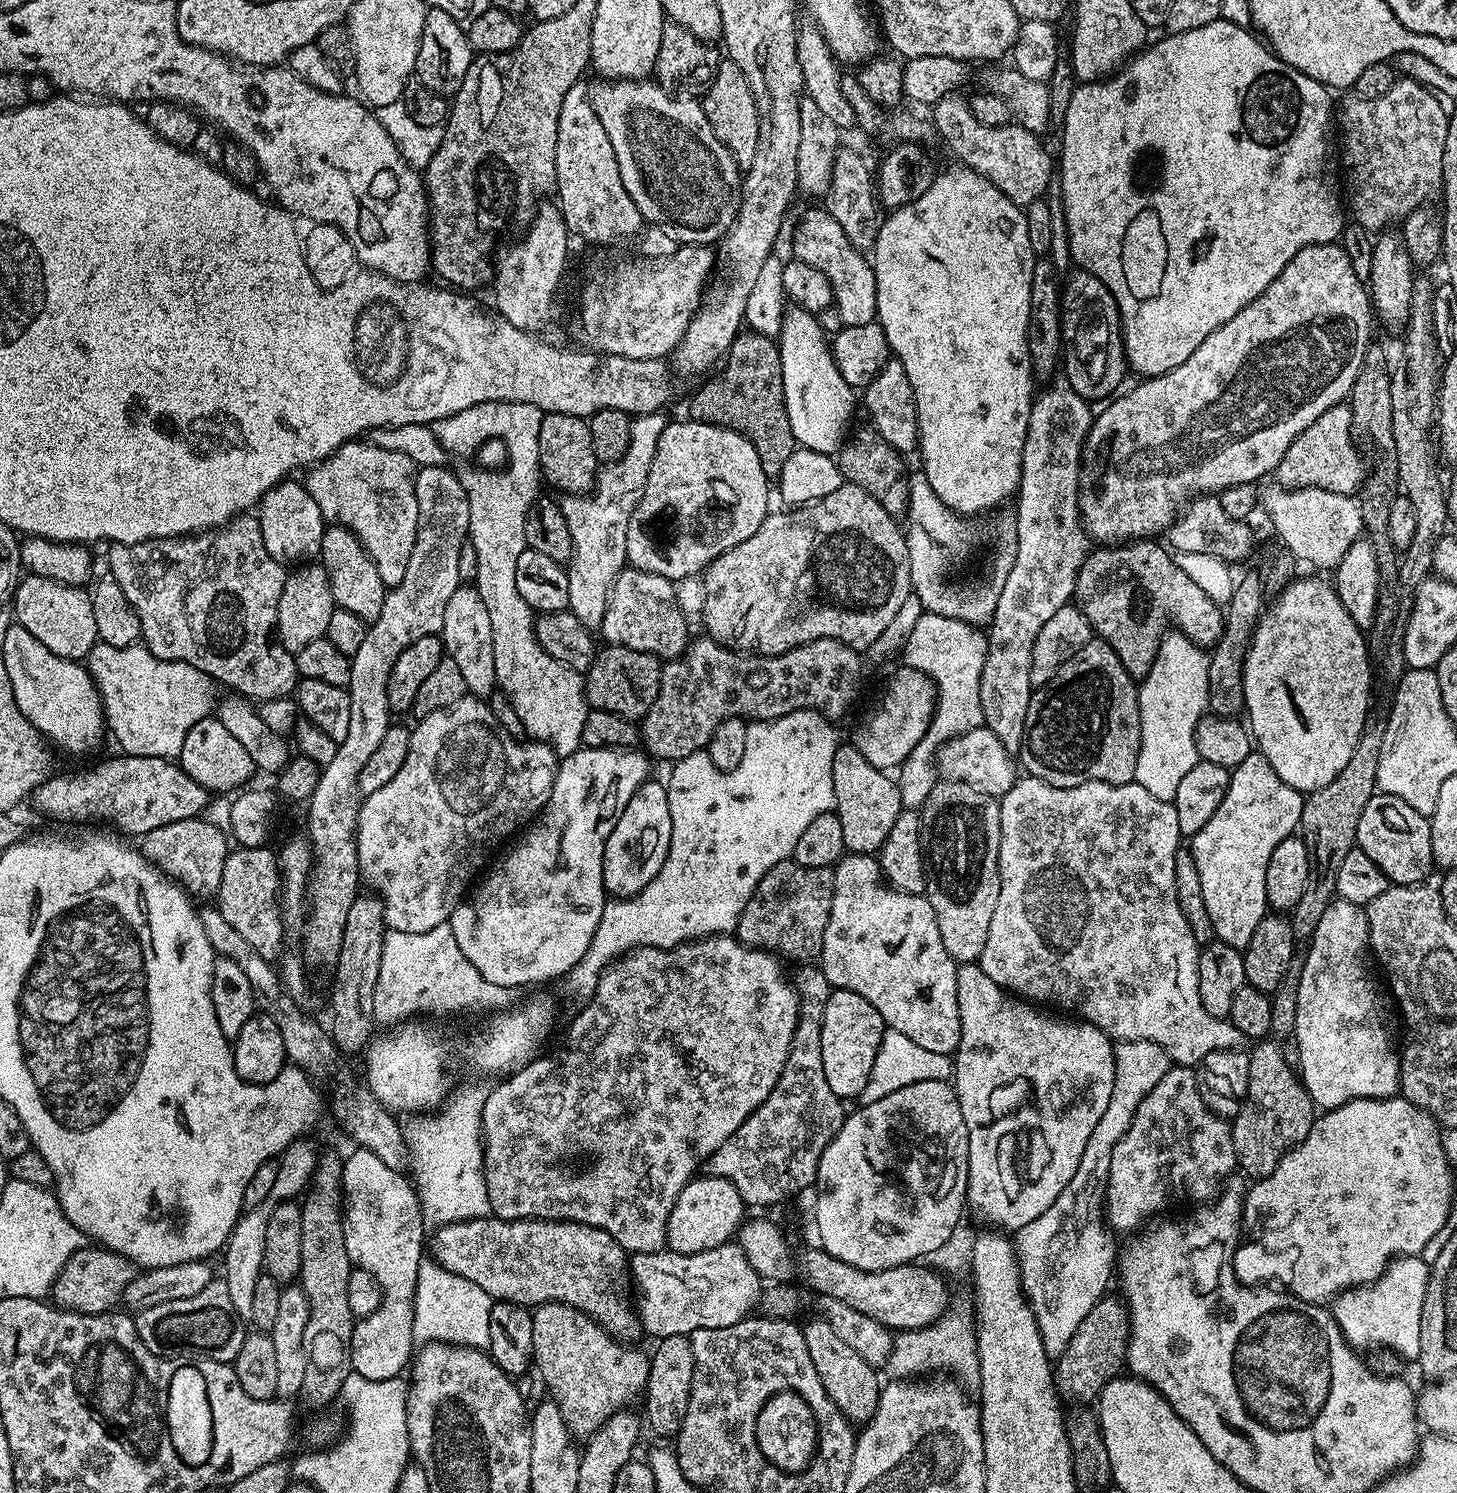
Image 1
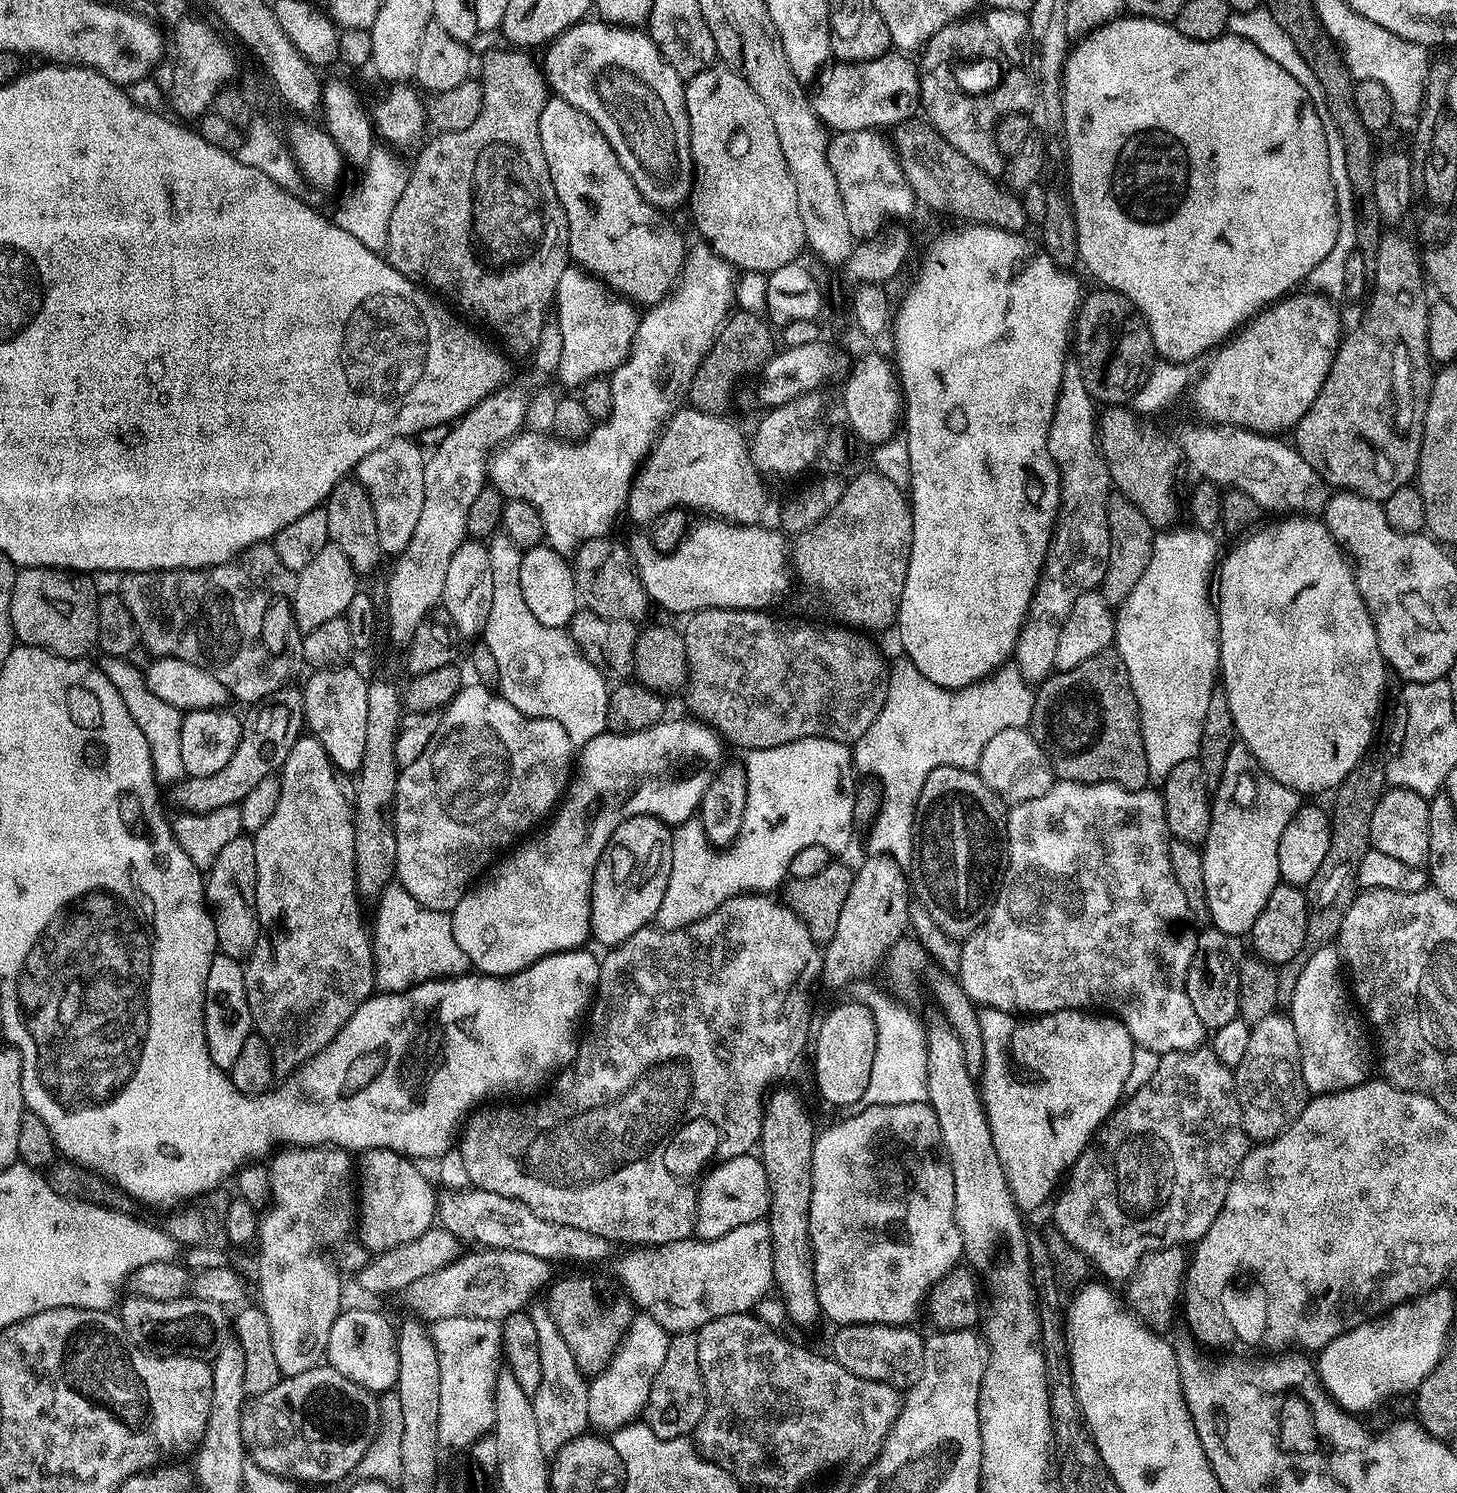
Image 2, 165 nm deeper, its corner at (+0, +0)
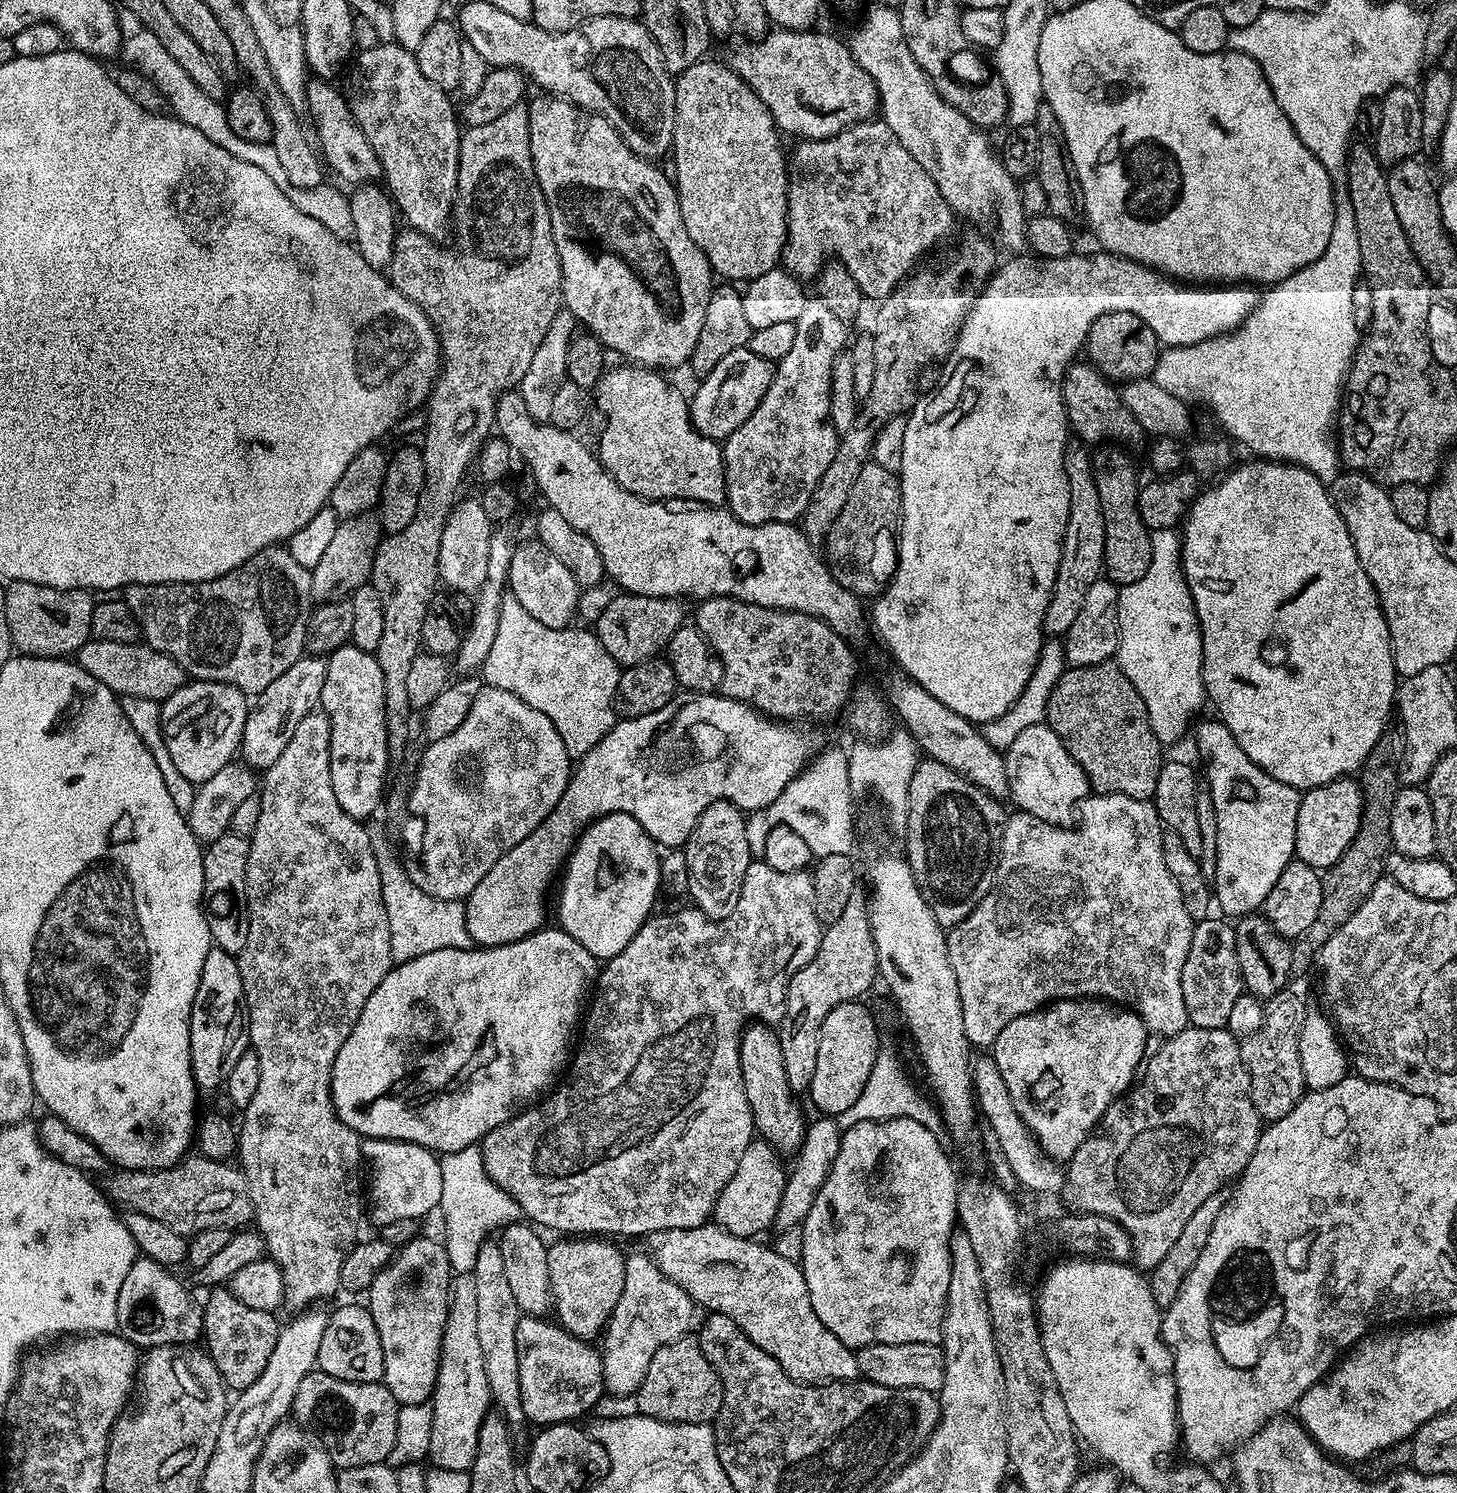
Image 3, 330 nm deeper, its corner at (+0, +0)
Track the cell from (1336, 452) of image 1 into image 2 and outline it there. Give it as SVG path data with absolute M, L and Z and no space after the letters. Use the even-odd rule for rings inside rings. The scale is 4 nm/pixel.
M1387 234L1381 235L1379 242L1378 271L1370 286L1368 309L1360 325L1341 339L1330 374L1326 382L1322 382L1322 390L1318 390L1318 398L1314 398L1310 410L1296 423L1294 447L1333 489L1356 492L1383 502L1394 490L1413 483L1422 446L1422 418L1426 414L1428 391L1432 389L1434 361L1428 354L1430 299L1424 293L1426 278L1417 247L1415 250L1410 241Z

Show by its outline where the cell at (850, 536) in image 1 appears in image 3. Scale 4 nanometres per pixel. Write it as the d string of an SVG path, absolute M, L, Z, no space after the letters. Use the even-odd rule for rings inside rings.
M875 462L862 466L850 502L838 516L826 541L826 563L843 588L861 598L875 598L892 582L898 559L900 477Z

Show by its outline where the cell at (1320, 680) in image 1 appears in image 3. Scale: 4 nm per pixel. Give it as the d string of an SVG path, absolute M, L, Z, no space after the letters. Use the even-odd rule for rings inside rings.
M1252 458L1249 464L1237 463L1227 475L1205 487L1193 502L1182 524L1180 561L1200 623L1204 690L1207 699L1216 703L1220 721L1228 727L1230 734L1234 734L1234 738L1238 738L1238 746L1242 746L1248 757L1266 770L1270 778L1278 778L1278 782L1286 782L1286 786L1291 788L1317 788L1326 786L1326 782L1359 773L1380 736L1389 727L1388 715L1394 712L1398 677L1392 657L1390 630L1380 609L1380 599L1366 570L1362 570L1362 562L1358 562L1350 530L1346 530L1342 514L1338 514L1334 506L1331 491L1314 478L1314 474L1297 464L1265 462L1260 458Z

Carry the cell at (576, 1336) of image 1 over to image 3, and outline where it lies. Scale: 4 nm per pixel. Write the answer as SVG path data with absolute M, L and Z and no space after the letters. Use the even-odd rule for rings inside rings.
M608 1238L557 1240L560 1240L557 1244L548 1244L546 1254L555 1319L561 1328L579 1340L595 1341L607 1328L614 1306L618 1306L618 1298L622 1298L622 1290L626 1286L625 1253L620 1253L616 1245L619 1243Z

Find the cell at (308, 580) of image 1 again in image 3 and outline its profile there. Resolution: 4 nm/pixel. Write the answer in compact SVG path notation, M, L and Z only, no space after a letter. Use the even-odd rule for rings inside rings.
M365 514L352 520L340 520L338 530L334 530L334 539L322 553L318 566L310 569L312 574L312 599L316 602L343 600L351 597L358 586L369 583L374 566L374 554L382 539L380 521L375 515Z

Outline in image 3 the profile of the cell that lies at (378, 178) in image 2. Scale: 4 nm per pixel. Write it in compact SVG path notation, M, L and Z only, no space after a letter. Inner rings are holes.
M146 30L136 31L140 32L123 37L122 57L124 56L126 63L133 64L160 91L161 98L172 107L169 108L171 115L186 122L186 126L194 126L194 130L202 133L202 138L210 138L210 142L214 142L214 146L222 146L226 154L234 154L234 158L242 158L242 162L250 162L258 166L258 170L263 170L278 185L278 190L282 190L282 194L286 194L286 198L290 198L290 202L298 206L298 210L302 210L302 214L310 214L310 218L322 222L323 228L330 230L330 234L345 238L354 237L354 222L350 219L350 206L345 193L340 193L336 188L321 187L317 191L316 188L294 186L294 182L286 178L286 169L283 168L278 154L274 154L271 144L246 142L246 138L238 138L238 134L230 130L228 119L224 114L224 104L202 94L202 90L198 90L198 85L186 75L186 70L182 70L182 66L178 66L178 62L174 62L174 58L166 54L166 46L162 46L162 42L154 38L154 34Z

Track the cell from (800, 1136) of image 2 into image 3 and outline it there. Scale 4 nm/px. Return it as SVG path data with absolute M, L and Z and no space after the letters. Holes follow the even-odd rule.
M752 1022L745 1027L740 1035L740 1065L742 1086L746 1086L746 1102L752 1107L755 1131L778 1153L799 1152L804 1142L806 1119L786 1078L786 1058L782 1058L780 1033L773 1025Z

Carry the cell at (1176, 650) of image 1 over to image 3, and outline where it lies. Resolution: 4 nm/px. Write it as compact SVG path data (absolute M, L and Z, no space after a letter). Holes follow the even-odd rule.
M1176 528L1155 529L1150 542L1150 570L1146 570L1146 574L1142 574L1138 582L1123 585L1118 594L1120 645L1116 648L1114 660L1119 664L1122 674L1130 678L1134 690L1142 694L1142 702L1146 702L1146 714L1150 714L1150 730L1154 730L1164 746L1178 743L1187 732L1189 735L1197 719L1196 711L1206 704L1202 682L1202 634L1180 561L1181 539L1181 533Z

